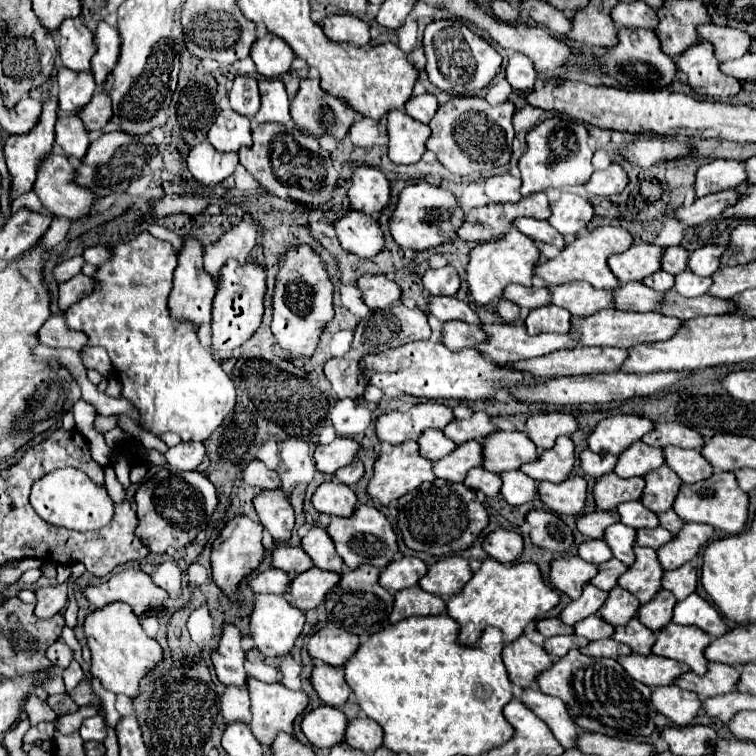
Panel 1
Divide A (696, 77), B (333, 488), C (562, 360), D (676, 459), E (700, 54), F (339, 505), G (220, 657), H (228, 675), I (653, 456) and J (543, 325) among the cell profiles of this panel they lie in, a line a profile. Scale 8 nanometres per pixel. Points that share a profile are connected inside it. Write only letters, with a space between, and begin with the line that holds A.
A E
B F
C
D
G H
I
J

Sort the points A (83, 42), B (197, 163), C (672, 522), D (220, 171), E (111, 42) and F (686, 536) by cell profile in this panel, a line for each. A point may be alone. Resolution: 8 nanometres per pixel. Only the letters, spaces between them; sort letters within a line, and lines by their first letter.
A
B D
C
E
F

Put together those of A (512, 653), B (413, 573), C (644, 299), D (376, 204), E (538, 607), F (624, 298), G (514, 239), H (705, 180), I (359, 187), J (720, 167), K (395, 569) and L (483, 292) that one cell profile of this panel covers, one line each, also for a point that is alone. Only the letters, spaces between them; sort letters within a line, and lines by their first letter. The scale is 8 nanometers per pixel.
A
B K
C F
D I
E
G L
H J

